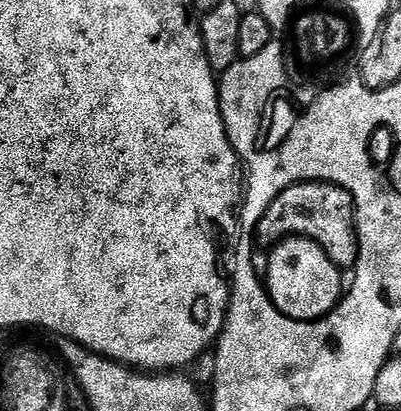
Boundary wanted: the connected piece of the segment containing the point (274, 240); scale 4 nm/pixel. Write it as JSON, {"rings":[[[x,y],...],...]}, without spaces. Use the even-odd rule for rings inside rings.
{"rings":[[[320,181],[292,185],[272,201],[256,227],[255,240],[259,246],[272,247],[293,235],[308,237],[327,251],[333,263],[346,271],[359,259],[359,236],[356,233],[355,199],[348,190]]]}

